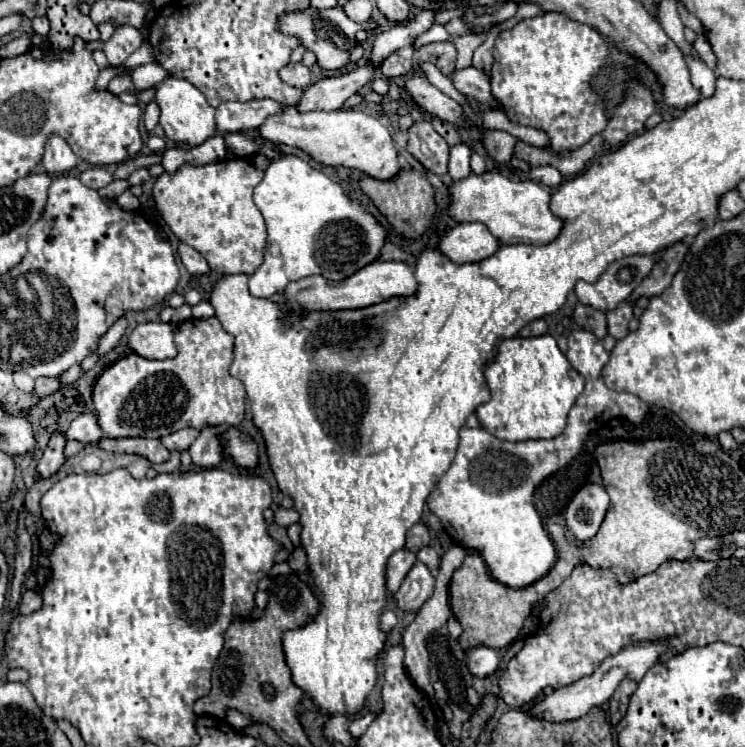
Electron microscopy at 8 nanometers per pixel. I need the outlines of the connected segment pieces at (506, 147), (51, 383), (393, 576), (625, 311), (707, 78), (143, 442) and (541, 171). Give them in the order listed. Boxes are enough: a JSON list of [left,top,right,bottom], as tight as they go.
[[484,131,518,163],[34,377,62,397],[386,549,416,593],[606,301,632,339],[686,57,716,97],[96,437,170,463],[530,165,562,189]]

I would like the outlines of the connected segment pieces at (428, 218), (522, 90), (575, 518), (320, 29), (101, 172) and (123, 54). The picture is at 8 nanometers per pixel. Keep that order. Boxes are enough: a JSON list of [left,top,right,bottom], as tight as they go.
[[360,167,436,239],[490,13,610,151],[566,483,608,541],[278,7,360,69],[80,167,114,191],[90,25,144,67]]

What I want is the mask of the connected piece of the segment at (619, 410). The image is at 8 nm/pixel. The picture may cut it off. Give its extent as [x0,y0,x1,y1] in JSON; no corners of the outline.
[428,331,648,587]

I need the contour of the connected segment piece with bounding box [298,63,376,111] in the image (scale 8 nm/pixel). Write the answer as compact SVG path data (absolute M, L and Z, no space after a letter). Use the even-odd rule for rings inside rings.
M368 63L340 77L326 77L304 89L304 97L298 103L300 111L336 111L342 103L368 85L374 77L374 67Z

